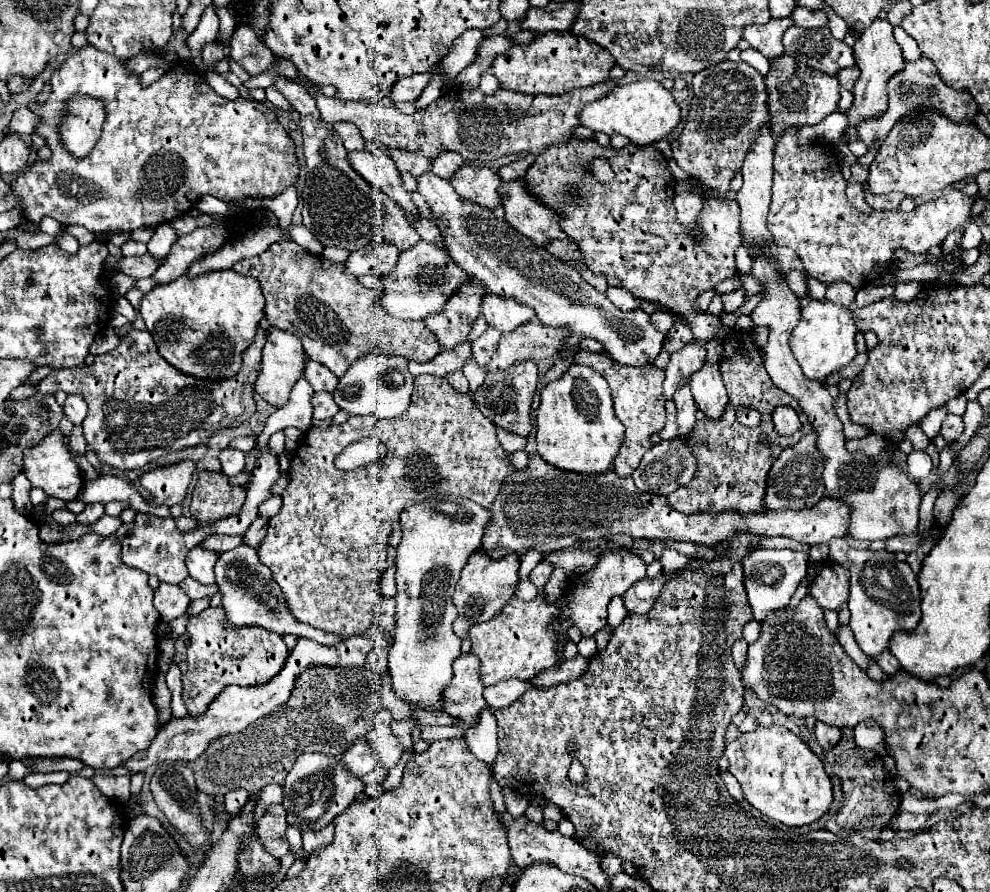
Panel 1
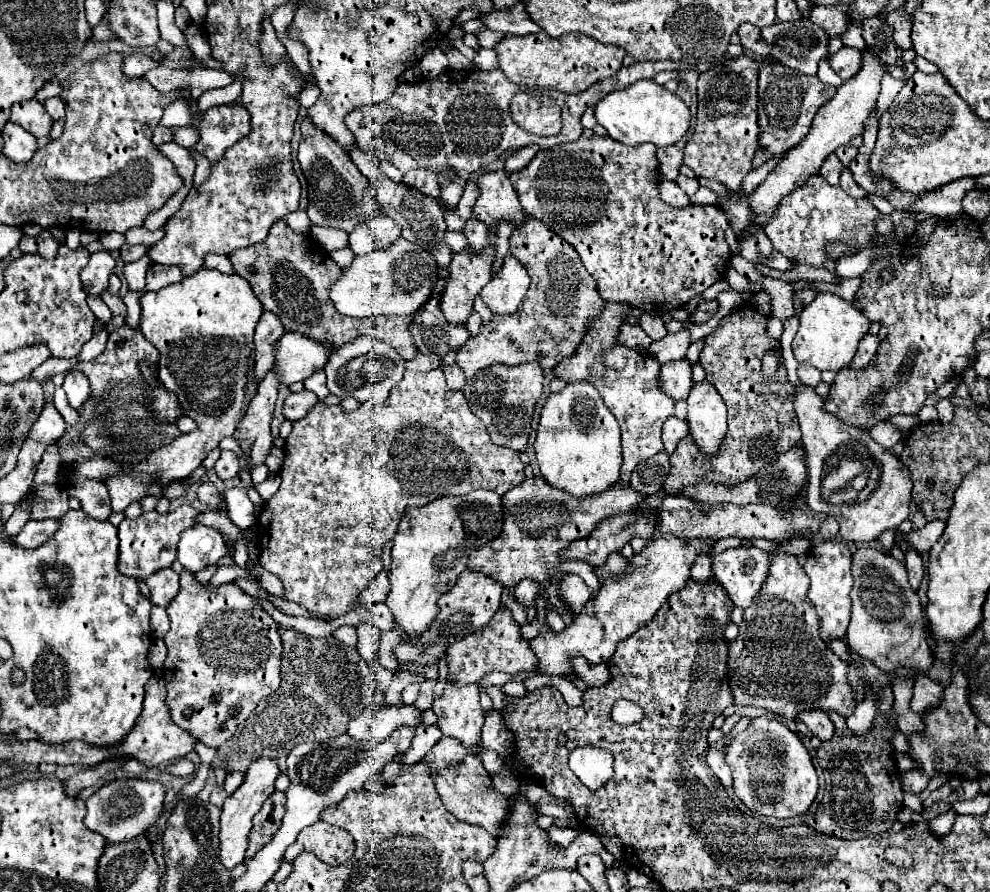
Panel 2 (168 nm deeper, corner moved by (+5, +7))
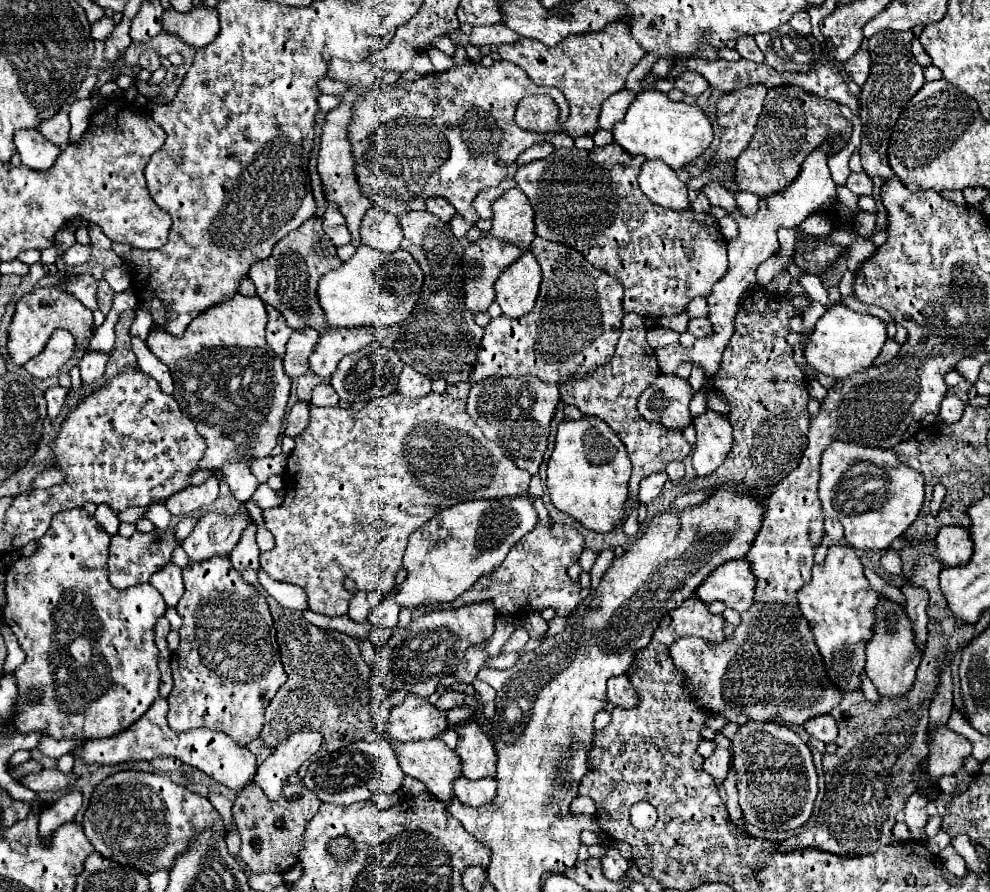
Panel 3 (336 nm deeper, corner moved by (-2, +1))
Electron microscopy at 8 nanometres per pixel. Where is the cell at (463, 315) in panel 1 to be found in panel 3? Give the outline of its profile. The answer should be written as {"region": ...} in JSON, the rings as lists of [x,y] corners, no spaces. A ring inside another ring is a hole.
{"region":[[[482,236],[480,240],[468,244],[462,266],[464,266],[464,292],[466,292],[466,306],[476,312],[486,312],[486,308],[494,302],[494,282],[500,278],[500,274],[514,264],[520,258],[522,250],[510,242],[504,242],[496,236]]]}

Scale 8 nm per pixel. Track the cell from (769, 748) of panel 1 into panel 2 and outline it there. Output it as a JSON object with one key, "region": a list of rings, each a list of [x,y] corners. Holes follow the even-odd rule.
{"region":[[[755,718],[751,720],[749,728],[741,734],[737,734],[725,748],[725,762],[729,764],[733,772],[733,790],[735,796],[753,812],[763,814],[763,816],[773,816],[773,818],[793,818],[797,814],[803,814],[809,810],[813,804],[817,790],[819,790],[819,780],[815,766],[811,762],[811,756],[799,736],[791,732],[787,726],[783,726],[777,720],[769,718]]]}

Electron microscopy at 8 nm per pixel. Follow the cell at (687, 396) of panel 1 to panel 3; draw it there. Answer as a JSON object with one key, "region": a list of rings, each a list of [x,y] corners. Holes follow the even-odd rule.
{"region":[[[676,462],[676,464],[668,464],[668,468],[664,470],[668,474],[668,480],[678,484],[680,480],[684,480],[684,464],[682,462]]]}

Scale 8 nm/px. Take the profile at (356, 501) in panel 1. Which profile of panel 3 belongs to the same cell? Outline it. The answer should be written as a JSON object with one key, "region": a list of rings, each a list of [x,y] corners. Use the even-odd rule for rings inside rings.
{"region":[[[430,392],[428,396],[420,398],[420,400],[408,400],[404,396],[396,396],[390,394],[386,398],[376,398],[370,404],[366,404],[362,410],[344,410],[340,406],[334,408],[320,408],[320,406],[310,406],[310,422],[306,426],[306,430],[294,438],[296,446],[288,458],[288,466],[286,466],[286,494],[284,494],[284,502],[278,508],[272,510],[262,510],[262,518],[264,518],[264,526],[272,532],[276,546],[270,552],[260,552],[260,566],[262,570],[280,582],[288,582],[288,584],[296,584],[306,588],[308,594],[308,604],[312,612],[320,612],[326,616],[342,616],[348,612],[348,602],[350,602],[350,590],[344,586],[344,580],[350,578],[356,584],[358,592],[380,592],[380,594],[388,594],[394,590],[396,586],[396,574],[402,568],[402,556],[406,550],[406,542],[408,536],[418,530],[422,524],[426,524],[432,516],[436,516],[440,510],[450,508],[458,502],[466,502],[466,500],[478,500],[478,498],[504,498],[504,496],[522,496],[528,490],[530,478],[528,472],[520,470],[516,464],[512,464],[512,460],[508,460],[504,456],[504,452],[500,450],[498,444],[490,442],[482,430],[474,424],[474,420],[468,416],[466,412],[466,402],[464,400],[452,400],[448,394],[434,394]]]}

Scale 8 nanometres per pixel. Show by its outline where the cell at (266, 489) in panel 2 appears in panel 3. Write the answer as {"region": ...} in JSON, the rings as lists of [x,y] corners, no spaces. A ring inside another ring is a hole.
{"region":[[[252,522],[246,530],[244,530],[244,536],[240,538],[240,542],[236,544],[236,548],[230,552],[230,560],[232,560],[232,566],[242,572],[242,570],[254,570],[258,572],[260,570],[260,564],[258,564],[258,546],[256,546],[256,524]]]}

